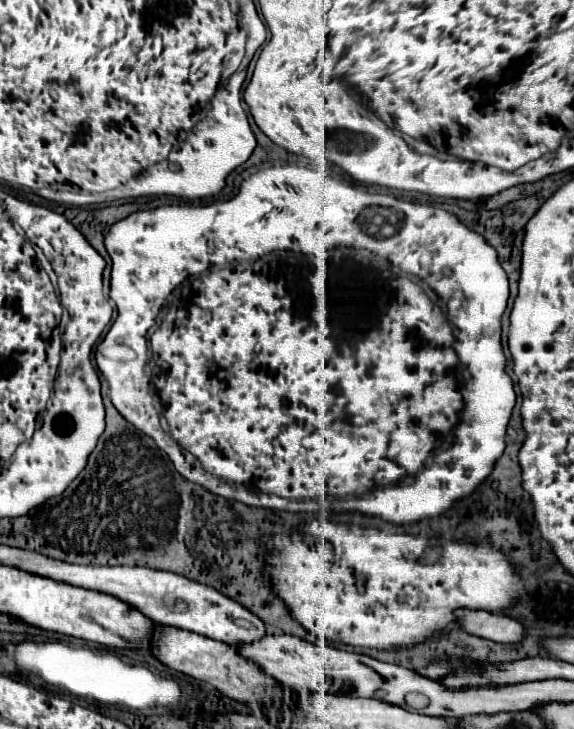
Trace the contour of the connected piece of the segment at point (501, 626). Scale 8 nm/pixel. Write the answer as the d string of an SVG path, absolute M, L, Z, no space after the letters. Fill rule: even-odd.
M462 608L462 610L454 610L454 616L464 632L480 638L488 638L492 642L520 642L524 638L522 624L504 614Z

